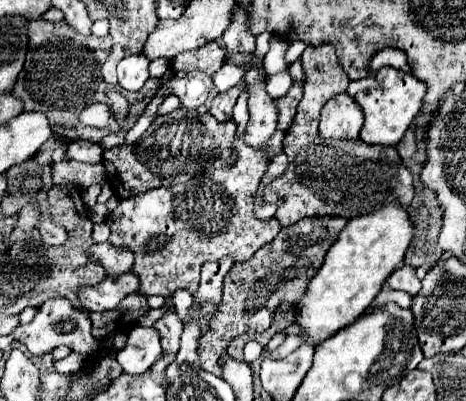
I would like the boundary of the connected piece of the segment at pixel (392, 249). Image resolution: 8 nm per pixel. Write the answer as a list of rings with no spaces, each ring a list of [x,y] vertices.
[[[391,203],[371,215],[351,219],[341,231],[337,243],[333,243],[333,247],[327,251],[325,263],[309,281],[305,295],[295,305],[295,317],[299,317],[301,335],[287,335],[285,341],[275,351],[271,351],[271,357],[287,357],[303,343],[319,345],[321,341],[361,317],[381,291],[383,281],[393,273],[399,263],[403,263],[405,251],[409,249],[413,235],[415,225],[409,213],[399,203]]]

